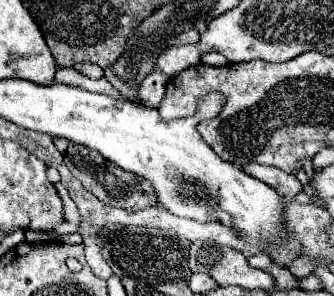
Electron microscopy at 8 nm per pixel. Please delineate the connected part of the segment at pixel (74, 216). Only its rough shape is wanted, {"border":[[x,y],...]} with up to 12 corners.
{"border":[[54,184],[63,203],[64,220],[80,224],[80,214],[67,189]]}

